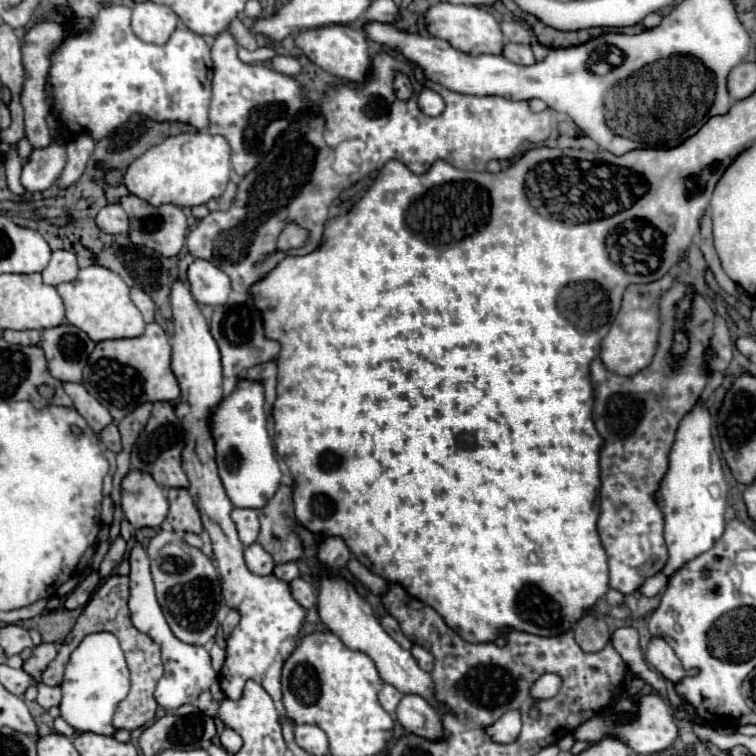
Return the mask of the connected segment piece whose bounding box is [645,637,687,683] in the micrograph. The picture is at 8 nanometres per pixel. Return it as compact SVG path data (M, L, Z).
M653 637L647 645L647 653L645 653L645 659L665 677L665 679L671 679L673 683L677 683L679 679L683 679L687 673L685 669L681 667L677 655L673 653L671 645L661 639L661 637Z

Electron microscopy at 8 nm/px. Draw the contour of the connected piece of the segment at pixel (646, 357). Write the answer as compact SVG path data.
M667 273L663 279L657 279L655 283L645 283L645 285L631 285L627 287L623 295L623 305L617 315L617 319L611 325L611 331L601 343L601 359L615 371L617 375L635 375L641 369L645 369L655 351L657 351L657 339L659 339L659 299L661 295L673 285L673 277Z

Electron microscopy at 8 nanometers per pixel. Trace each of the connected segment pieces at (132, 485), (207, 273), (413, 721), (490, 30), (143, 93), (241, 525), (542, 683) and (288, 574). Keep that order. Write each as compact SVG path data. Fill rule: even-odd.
M131 469L121 481L121 509L135 529L159 527L167 517L167 497L145 471Z
M195 259L187 269L191 295L201 305L223 305L229 299L231 283L227 275L205 259Z
M405 695L397 707L397 721L405 733L413 733L431 741L443 737L443 725L439 713L419 695Z
M437 3L425 13L427 29L433 37L439 37L457 51L463 51L467 55L501 55L505 45L505 35L499 29L497 19L485 9L477 5L453 5L453 3Z
M105 5L91 31L67 37L53 53L49 81L53 89L53 115L59 123L59 139L71 141L77 135L87 133L97 143L129 121L131 115L145 115L153 121L179 121L205 131L209 127L211 103L211 67L205 57L209 57L209 45L201 35L189 29L177 29L165 45L149 45L133 33L129 7Z
M233 509L231 519L237 525L237 533L243 545L251 545L259 535L259 517L257 509Z
M547 673L531 686L530 693L535 701L538 701L555 697L559 689L561 689L561 677L555 673Z
M289 561L289 563L283 563L283 565L277 565L275 571L273 571L279 579L283 581L293 581L297 575L299 575L299 569L297 569L297 563L295 561Z

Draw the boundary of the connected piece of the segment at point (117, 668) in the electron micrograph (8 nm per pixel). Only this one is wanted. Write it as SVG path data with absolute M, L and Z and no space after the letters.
M91 633L87 635L81 645L73 651L65 679L61 683L63 701L59 705L61 717L75 727L79 733L99 733L99 735L113 735L115 727L111 723L115 707L121 699L125 699L129 691L129 669L119 647L119 641L111 633Z

